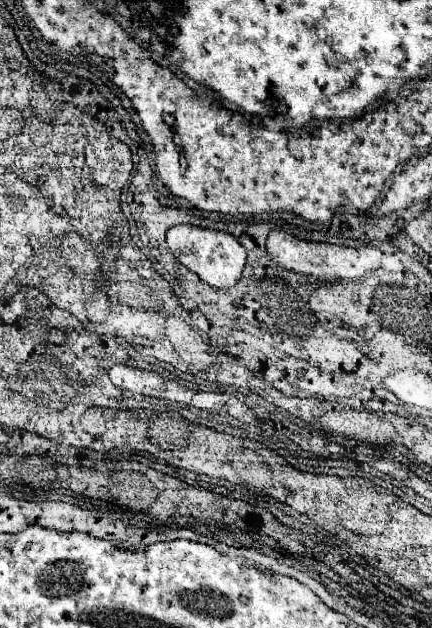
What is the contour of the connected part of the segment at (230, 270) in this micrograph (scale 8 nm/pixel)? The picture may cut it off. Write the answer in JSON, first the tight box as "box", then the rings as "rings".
{"box":[166,226,246,288],"rings":[[[172,226],[166,232],[166,244],[168,250],[176,256],[180,264],[184,264],[190,272],[194,272],[202,282],[206,282],[212,288],[232,288],[246,264],[246,250],[244,246],[230,234],[218,232],[218,230],[204,230],[204,228],[192,228],[192,226]]]}

